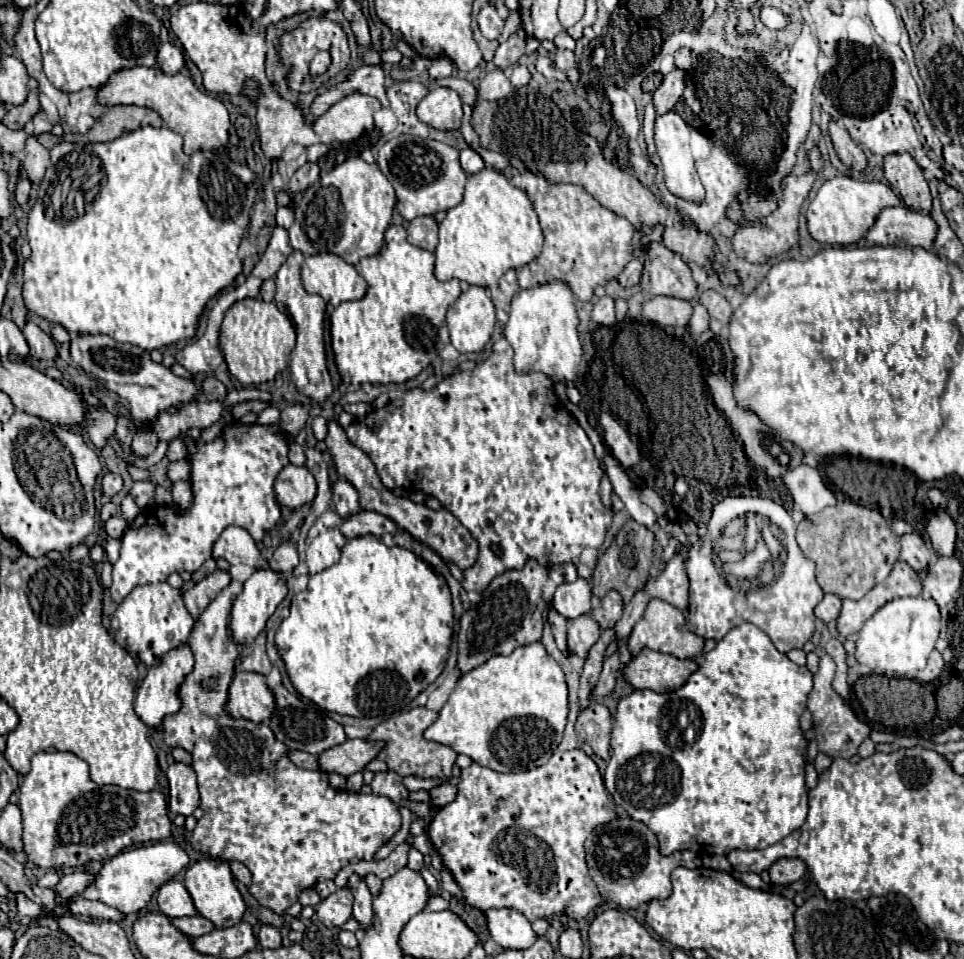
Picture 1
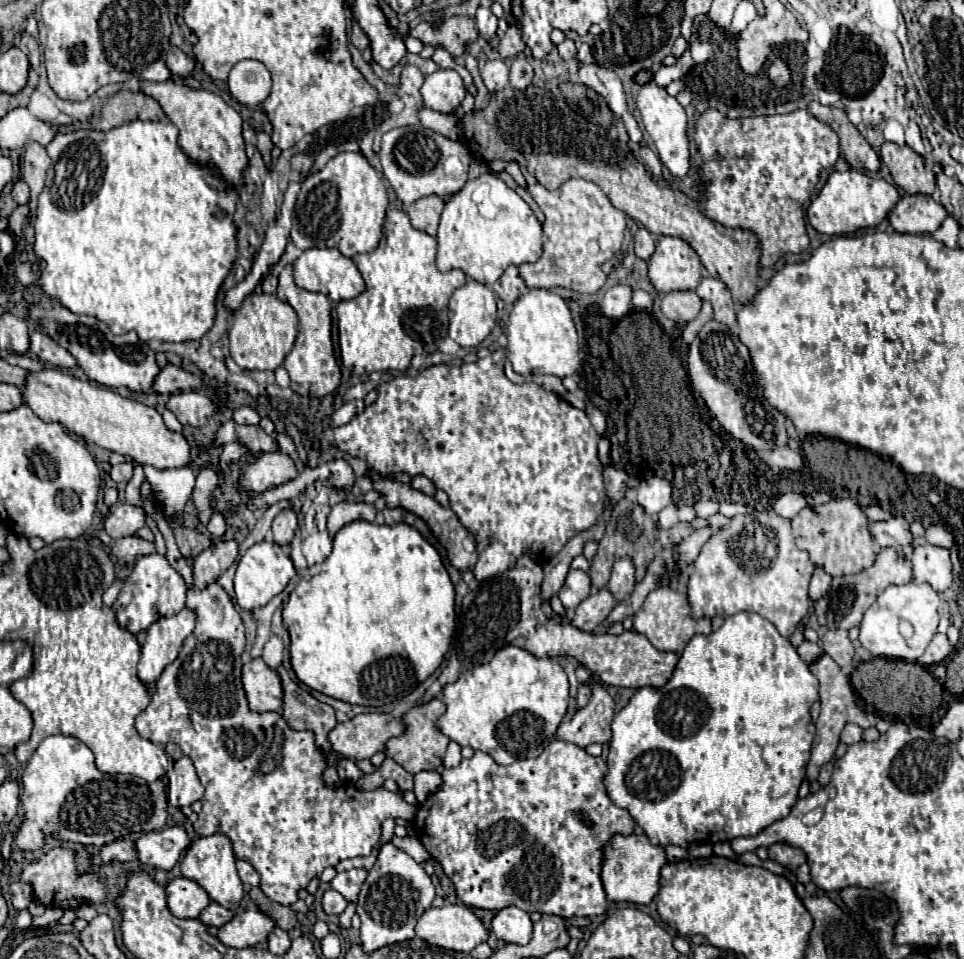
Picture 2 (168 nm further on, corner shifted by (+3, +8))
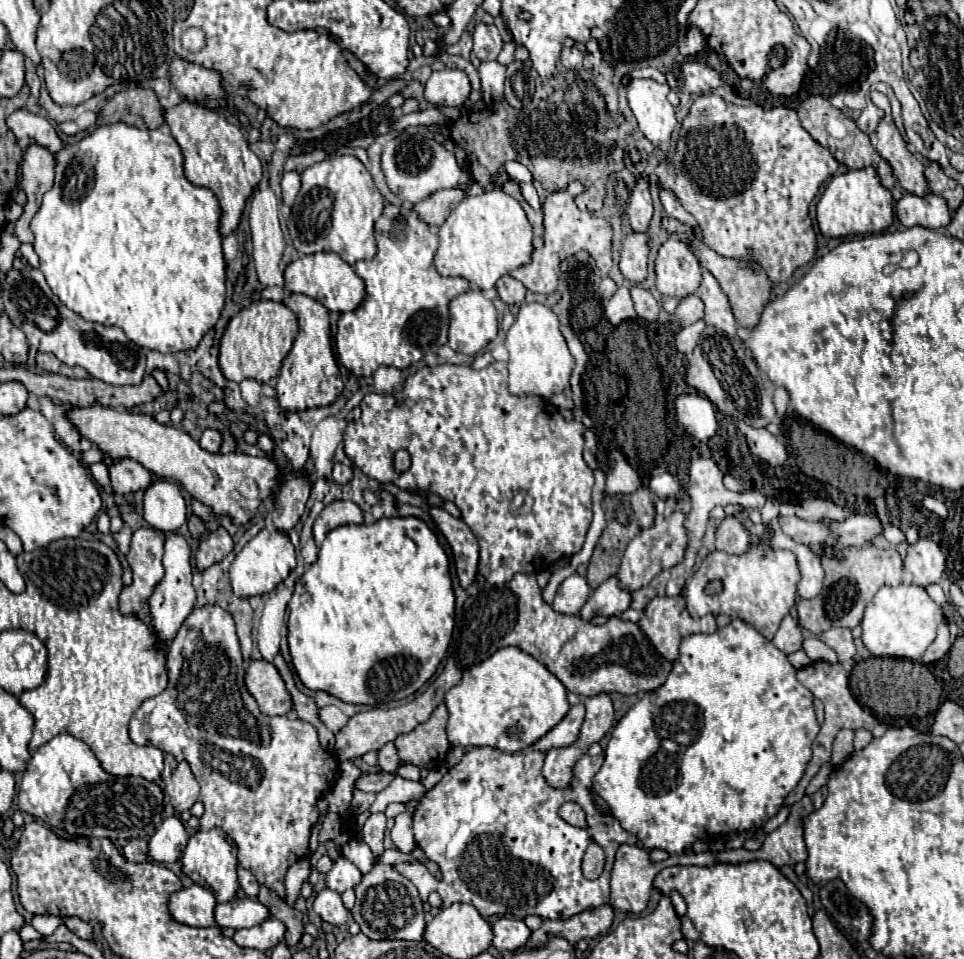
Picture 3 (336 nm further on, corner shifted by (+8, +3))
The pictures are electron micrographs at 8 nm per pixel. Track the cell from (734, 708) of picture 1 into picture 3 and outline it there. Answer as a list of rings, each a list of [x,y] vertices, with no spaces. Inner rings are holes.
[[[735,619],[727,627],[717,629],[711,635],[699,633],[699,635],[689,635],[681,641],[679,659],[673,663],[667,681],[657,691],[645,693],[645,697],[637,705],[633,705],[627,711],[627,715],[621,721],[617,721],[617,725],[613,727],[609,745],[605,749],[605,761],[597,771],[597,775],[593,777],[593,789],[609,805],[611,813],[619,819],[623,829],[637,835],[647,849],[663,849],[669,855],[681,855],[687,847],[691,847],[699,839],[713,841],[715,837],[723,837],[731,831],[757,829],[763,823],[767,823],[773,815],[777,815],[787,793],[793,791],[799,779],[803,777],[803,769],[811,759],[811,743],[817,733],[819,733],[819,723],[815,719],[813,695],[807,687],[803,687],[797,681],[795,667],[787,661],[787,655],[781,653],[769,639],[765,639],[751,625],[747,625],[741,619]]]

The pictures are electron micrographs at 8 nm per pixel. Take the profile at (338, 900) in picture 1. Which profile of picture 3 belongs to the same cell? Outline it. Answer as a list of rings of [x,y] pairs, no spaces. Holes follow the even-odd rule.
[[[323,889],[317,893],[315,903],[313,903],[313,911],[327,923],[333,925],[343,925],[349,919],[349,911],[345,909],[345,905],[341,903],[341,895],[331,891],[331,889]]]

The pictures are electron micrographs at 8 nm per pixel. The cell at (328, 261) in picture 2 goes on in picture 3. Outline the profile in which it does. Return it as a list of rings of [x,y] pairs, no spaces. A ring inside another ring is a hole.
[[[337,253],[303,255],[297,261],[289,263],[285,269],[285,291],[307,295],[307,297],[319,301],[323,307],[327,307],[329,311],[335,311],[335,313],[353,311],[365,299],[363,279]]]

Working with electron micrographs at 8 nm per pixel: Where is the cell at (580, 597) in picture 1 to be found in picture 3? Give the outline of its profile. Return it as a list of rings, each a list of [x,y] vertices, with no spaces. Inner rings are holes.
[[[573,573],[561,585],[553,601],[553,609],[565,615],[577,615],[589,597],[587,579]]]

